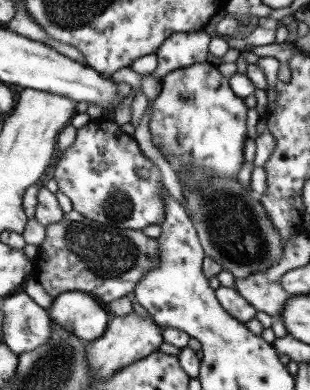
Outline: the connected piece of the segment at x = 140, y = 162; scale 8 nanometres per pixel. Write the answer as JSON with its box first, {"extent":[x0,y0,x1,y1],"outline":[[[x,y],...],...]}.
{"extent":[52,119,164,231],"outline":[[[104,119],[90,120],[76,129],[74,141],[59,155],[52,176],[57,190],[70,199],[72,210],[87,219],[135,231],[152,224],[159,225],[164,220],[164,201],[160,193],[158,168],[140,151],[132,135],[122,132],[114,122]]]}

